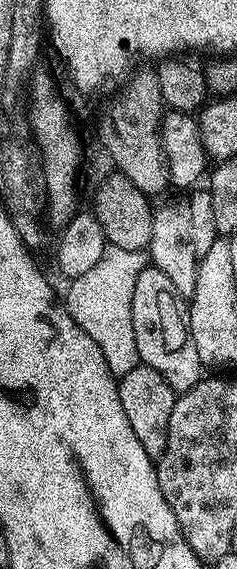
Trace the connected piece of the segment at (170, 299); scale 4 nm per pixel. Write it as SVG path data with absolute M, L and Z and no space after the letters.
M153 265L138 273L132 302L134 341L138 341L138 353L143 366L154 369L166 377L173 391L181 393L191 389L202 378L202 366L191 336L189 304L180 295L173 282Z

